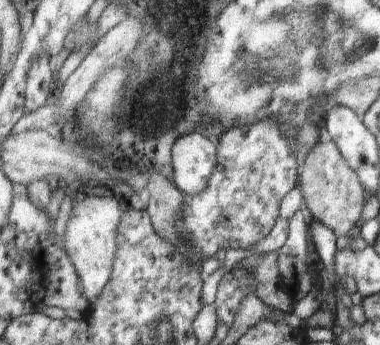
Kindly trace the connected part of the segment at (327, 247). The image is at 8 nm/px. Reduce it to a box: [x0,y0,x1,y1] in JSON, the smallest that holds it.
[311,220,340,275]

